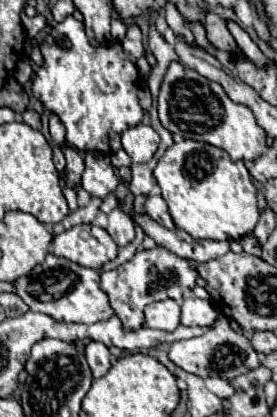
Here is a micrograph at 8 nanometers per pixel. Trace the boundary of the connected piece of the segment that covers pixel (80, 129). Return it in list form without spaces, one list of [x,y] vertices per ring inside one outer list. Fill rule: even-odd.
[[[66,17],[58,23],[42,41],[40,45],[44,63],[40,65],[34,81],[32,91],[42,101],[46,109],[52,109],[66,127],[66,143],[78,151],[102,151],[102,153],[116,153],[120,145],[120,135],[128,127],[136,127],[142,121],[142,107],[138,103],[138,69],[132,61],[126,59],[120,43],[108,47],[92,47],[84,33],[84,25],[74,17]]]

